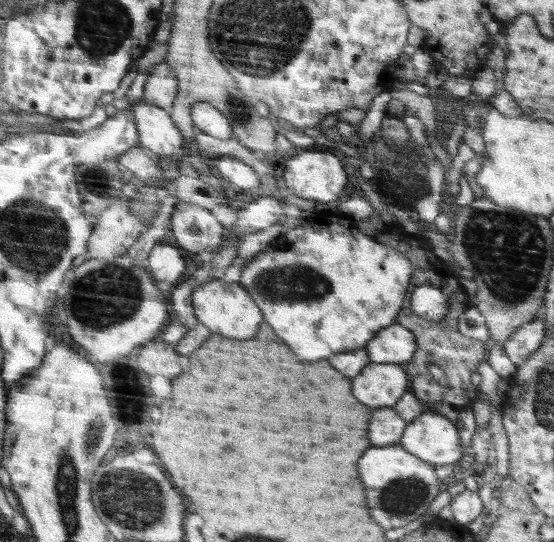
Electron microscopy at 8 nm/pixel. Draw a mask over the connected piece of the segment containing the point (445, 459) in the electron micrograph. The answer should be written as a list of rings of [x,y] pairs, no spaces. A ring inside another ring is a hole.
[[[432,409],[413,419],[397,443],[432,465],[456,466],[464,453],[456,425]]]

